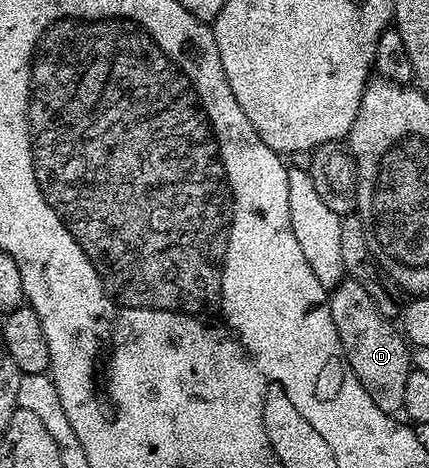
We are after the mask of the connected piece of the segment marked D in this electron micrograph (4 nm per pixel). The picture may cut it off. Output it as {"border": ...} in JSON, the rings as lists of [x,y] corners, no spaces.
{"border":[[[343,280],[329,291],[328,301],[340,344],[352,372],[356,372],[356,380],[364,384],[364,392],[372,396],[380,412],[397,415],[404,404],[404,388],[408,388],[412,369],[411,351],[401,329],[379,312],[372,296],[359,282]]]}

